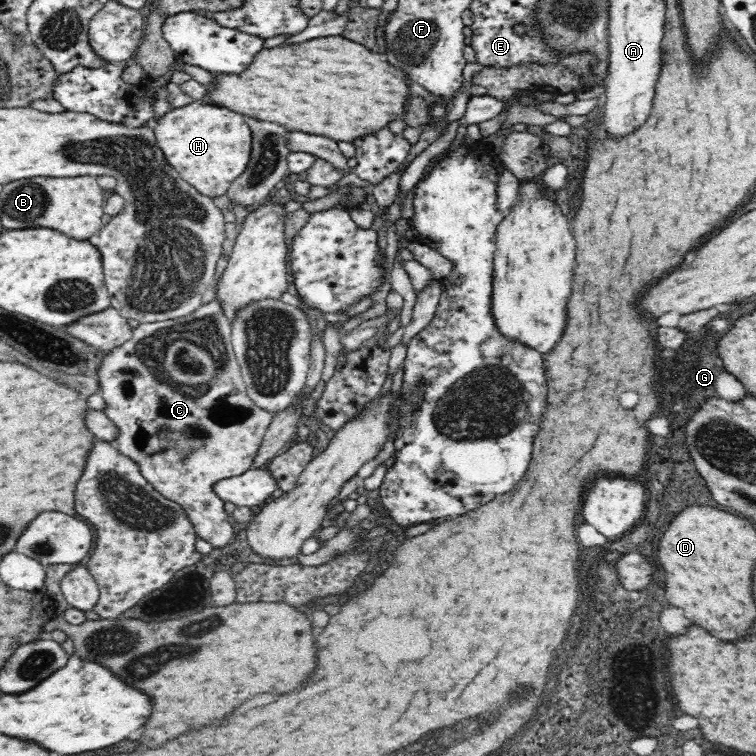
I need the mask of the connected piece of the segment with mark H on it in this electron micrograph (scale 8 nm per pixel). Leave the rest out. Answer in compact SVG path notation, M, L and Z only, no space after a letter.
M195 100L174 109L155 127L158 144L174 170L198 193L212 198L224 196L241 177L252 158L253 132L244 116L224 106Z

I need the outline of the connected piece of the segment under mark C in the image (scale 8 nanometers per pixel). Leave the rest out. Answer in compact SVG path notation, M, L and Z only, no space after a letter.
M217 296L211 302L198 307L192 314L174 320L160 322L145 322L139 324L134 329L134 336L125 342L121 347L113 349L103 359L103 365L98 369L100 394L105 399L107 407L104 412L120 427L122 436L115 444L122 454L133 459L140 466L142 476L149 480L154 489L162 494L162 497L168 498L173 502L180 504L189 514L197 536L207 540L213 545L213 548L224 548L233 541L234 526L230 522L230 515L226 513L222 498L216 493L216 484L218 481L232 478L244 474L256 464L258 453L262 450L262 442L265 436L266 428L270 425L273 413L258 406L247 393L245 382L241 375L241 366L235 357L235 352L231 343L231 319L225 311L225 302L223 298Z

